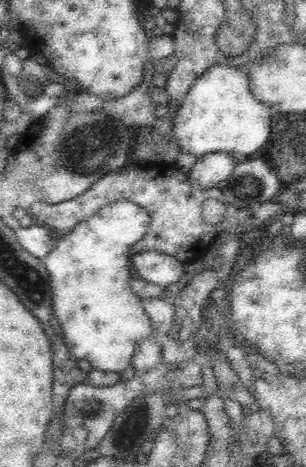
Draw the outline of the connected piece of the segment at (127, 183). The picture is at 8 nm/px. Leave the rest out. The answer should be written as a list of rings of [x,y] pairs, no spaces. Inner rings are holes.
[[[140,163],[134,169],[103,175],[87,191],[72,200],[55,205],[36,201],[36,204],[30,206],[26,213],[31,216],[32,224],[50,227],[60,237],[70,233],[82,221],[95,216],[104,206],[116,201],[132,201],[147,211],[150,216],[148,233],[133,245],[132,254],[156,250],[176,257],[177,261],[203,260],[204,254],[218,239],[219,233],[237,232],[250,225],[272,223],[272,219],[276,219],[276,213],[280,213],[278,202],[251,209],[229,205],[221,189],[216,189],[216,187],[200,189],[190,182],[188,173],[178,170],[166,163],[154,163],[154,165]],[[208,199],[225,203],[227,215],[221,222],[210,224],[204,221],[202,205]]]

